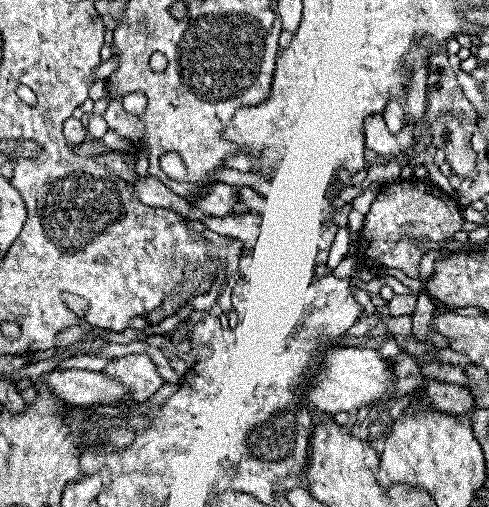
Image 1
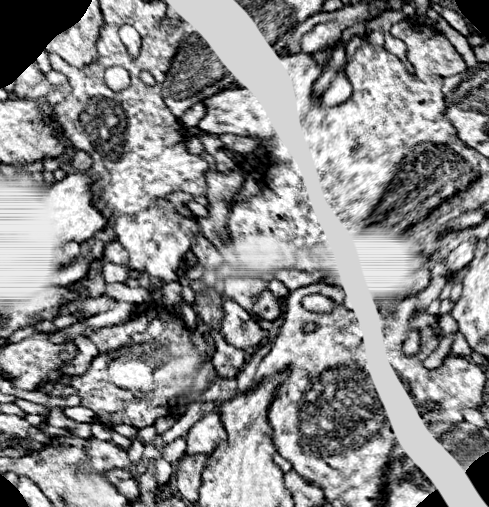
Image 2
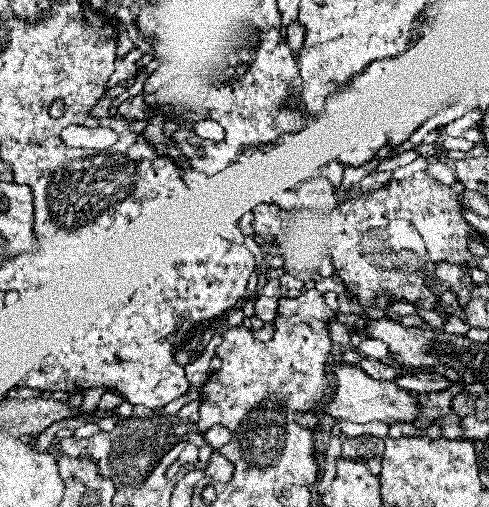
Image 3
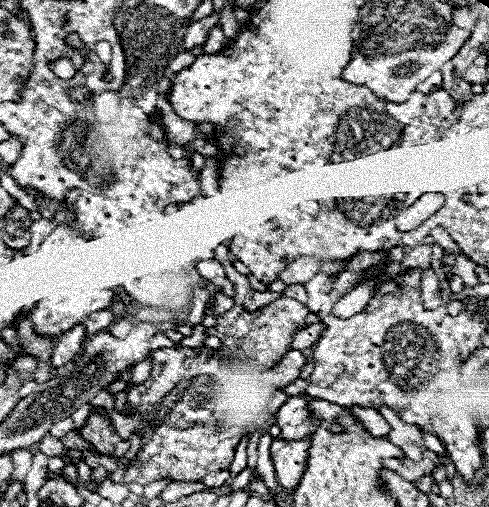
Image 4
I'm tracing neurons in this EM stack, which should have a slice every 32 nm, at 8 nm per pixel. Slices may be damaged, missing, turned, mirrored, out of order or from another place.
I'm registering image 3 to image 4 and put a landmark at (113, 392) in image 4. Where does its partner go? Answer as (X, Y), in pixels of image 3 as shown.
(444, 321)

